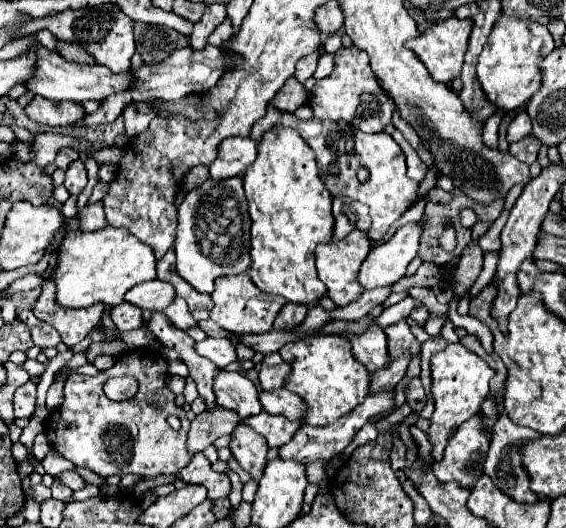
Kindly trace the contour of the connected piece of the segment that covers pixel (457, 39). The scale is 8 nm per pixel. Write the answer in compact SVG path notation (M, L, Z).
M448 18L448 20L442 20L442 22L434 24L434 26L426 28L418 38L408 40L406 48L412 50L420 58L420 62L428 68L430 76L436 82L450 82L450 80L460 76L464 54L466 54L466 48L468 48L470 30L472 30L472 20L470 18L464 18L464 20Z

